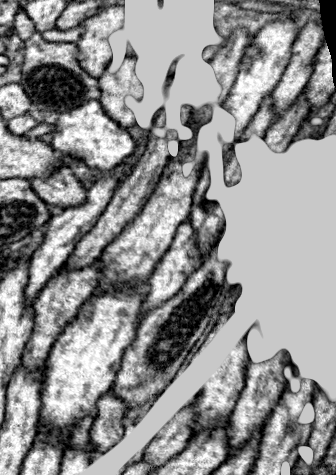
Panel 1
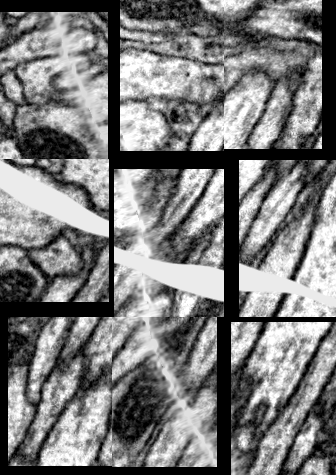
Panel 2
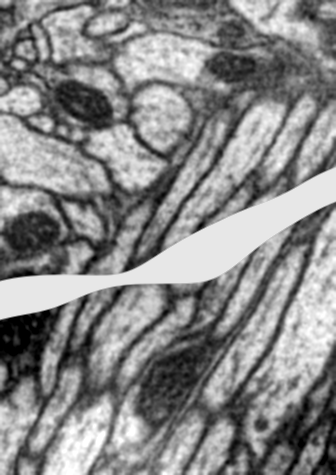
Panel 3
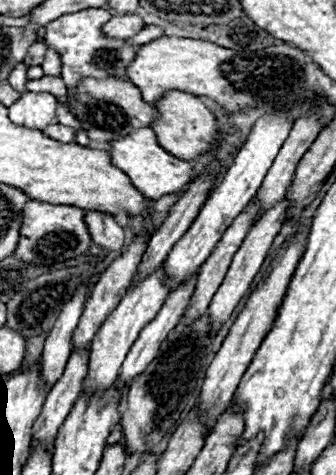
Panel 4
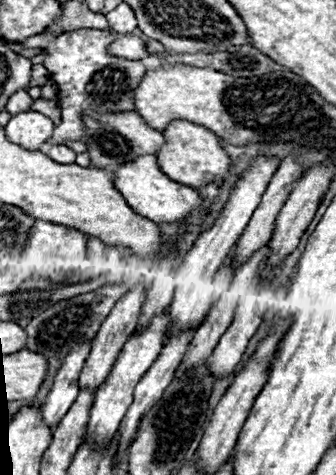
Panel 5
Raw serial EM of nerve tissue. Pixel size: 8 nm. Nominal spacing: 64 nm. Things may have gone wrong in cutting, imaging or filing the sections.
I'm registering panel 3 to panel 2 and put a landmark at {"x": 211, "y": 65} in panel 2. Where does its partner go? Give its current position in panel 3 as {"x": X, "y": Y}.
{"x": 227, "y": 49}

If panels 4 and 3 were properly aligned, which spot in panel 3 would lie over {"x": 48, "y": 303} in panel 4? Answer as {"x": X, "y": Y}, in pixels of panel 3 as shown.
{"x": 38, "y": 324}

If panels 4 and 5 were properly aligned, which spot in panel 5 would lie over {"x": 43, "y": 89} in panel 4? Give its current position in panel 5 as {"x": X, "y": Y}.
{"x": 40, "y": 112}

